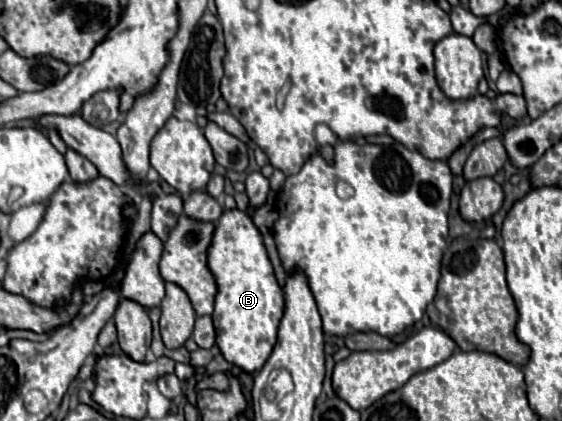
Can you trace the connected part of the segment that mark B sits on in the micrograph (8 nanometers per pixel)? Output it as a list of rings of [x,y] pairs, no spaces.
[[[226,210],[220,216],[208,250],[208,266],[218,284],[212,312],[216,344],[230,364],[248,374],[256,374],[276,344],[278,324],[284,314],[284,294],[276,282],[262,236],[246,212]]]

